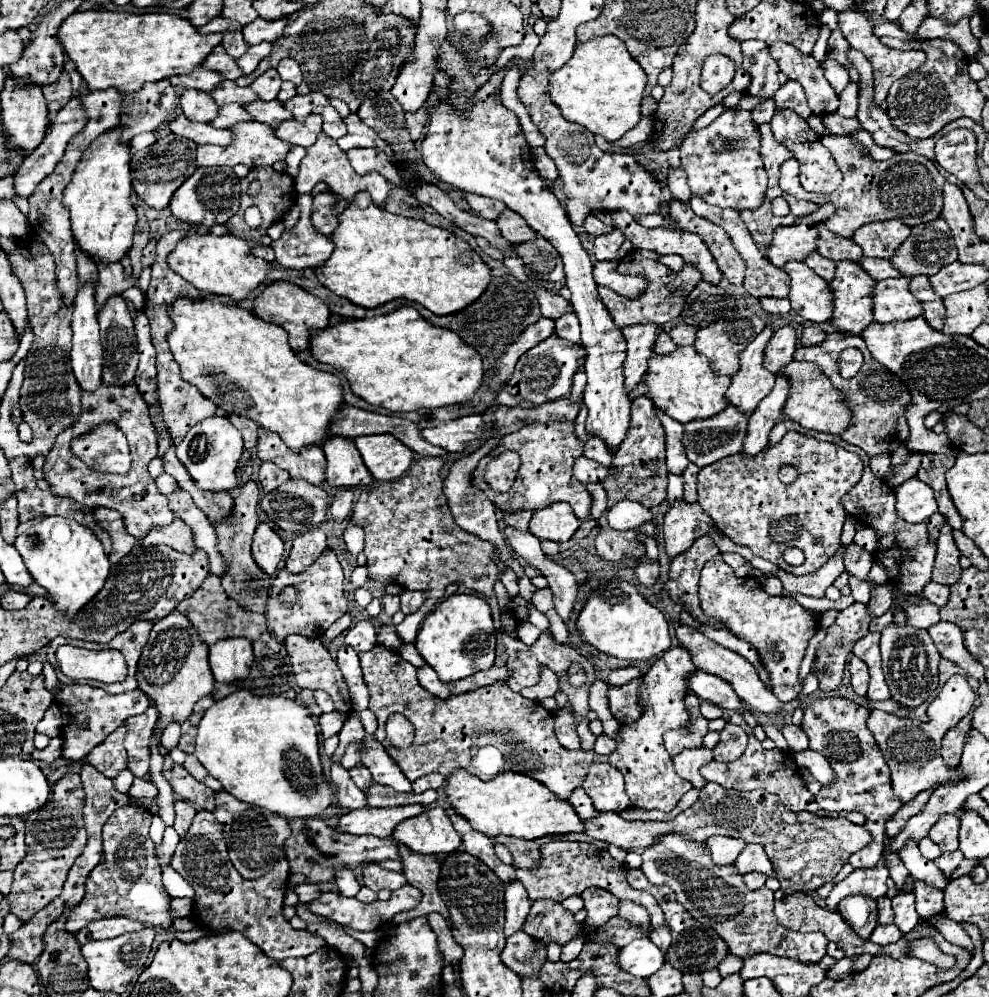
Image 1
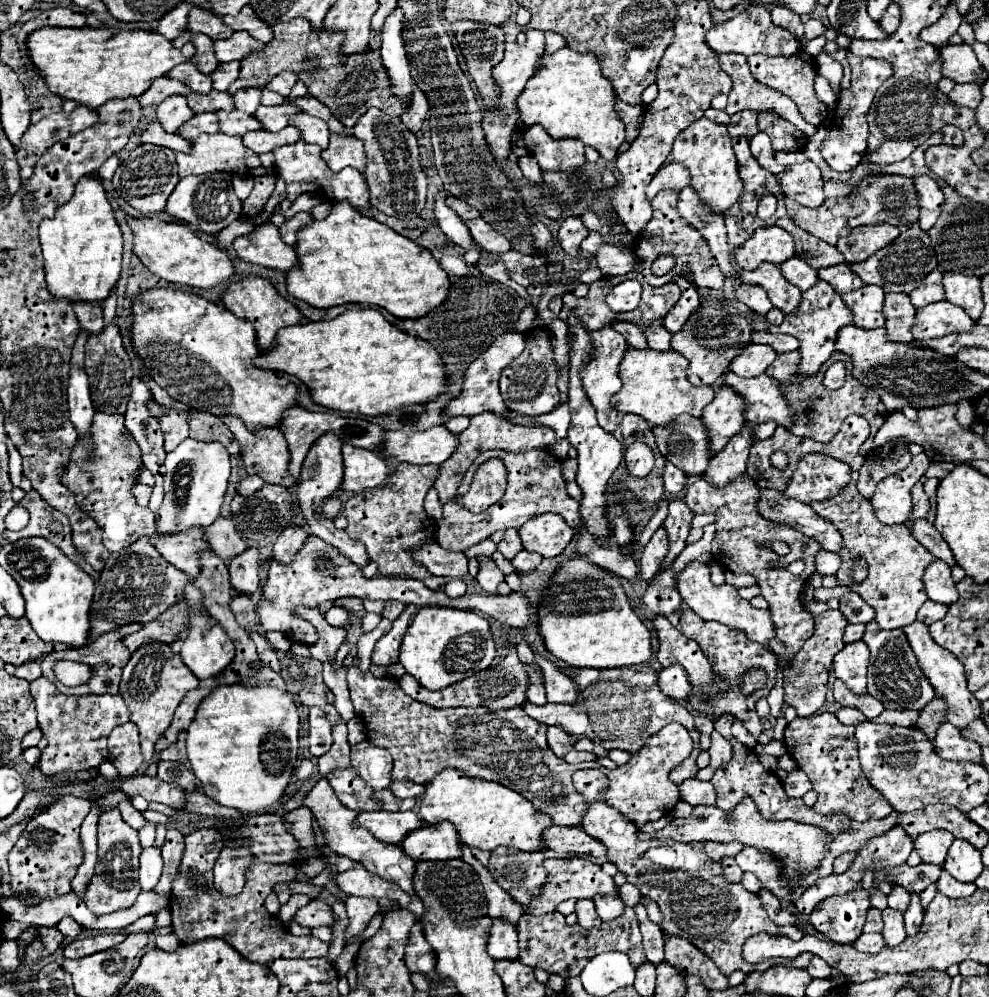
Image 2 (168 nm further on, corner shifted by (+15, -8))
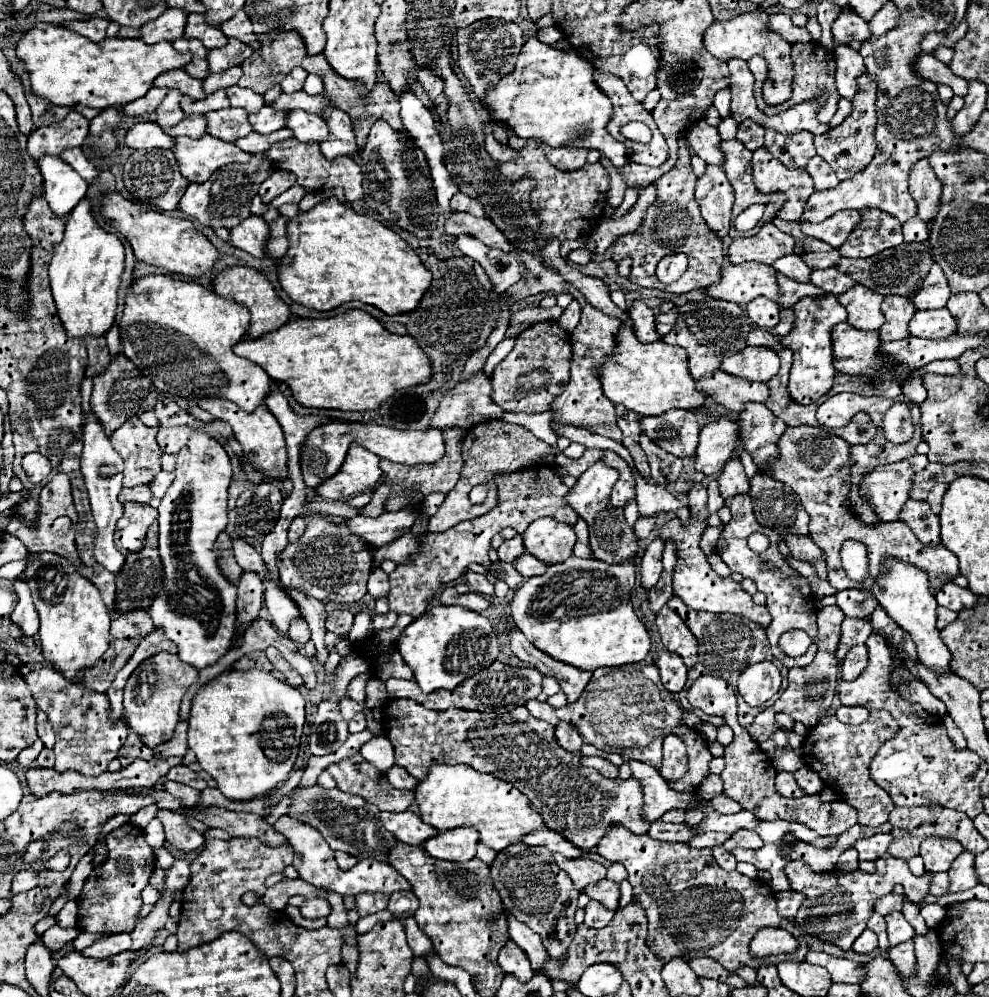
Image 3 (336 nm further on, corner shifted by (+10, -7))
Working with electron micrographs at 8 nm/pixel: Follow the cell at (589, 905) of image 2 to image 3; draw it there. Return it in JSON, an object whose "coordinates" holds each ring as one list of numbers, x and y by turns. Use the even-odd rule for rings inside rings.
{"coordinates":[[589,901,585,907,585,925,601,929,605,925,609,925,613,919,613,911,609,911,607,907,603,907,599,901]]}

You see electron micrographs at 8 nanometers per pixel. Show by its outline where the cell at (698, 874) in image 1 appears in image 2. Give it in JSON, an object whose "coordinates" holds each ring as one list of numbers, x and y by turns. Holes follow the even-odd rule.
{"coordinates":[[597,769,576,770,572,782,588,804,586,814,582,818,582,828,608,846,608,860,614,862,618,870,626,874,630,884,638,886,644,896,654,898,658,902,664,914,664,932,688,938,706,956,710,956,718,970,726,976,730,976,734,970,754,972,766,970,776,964,784,964,790,968,806,968,810,964,810,952,804,952,796,958,770,958,754,966,748,964,742,958,742,946,750,936,756,936,760,932,770,936,800,934,800,930,796,926,776,926,764,912,758,894,748,892,742,884,730,884,722,874,722,866,706,858,702,842,682,844,674,840,638,840,636,826,626,826,626,818,606,804,604,794,608,790,608,778,604,772]]}

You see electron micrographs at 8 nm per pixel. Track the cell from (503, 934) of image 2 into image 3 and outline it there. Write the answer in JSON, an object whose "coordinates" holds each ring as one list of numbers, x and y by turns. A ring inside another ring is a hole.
{"coordinates":[[507,941,507,945,501,949,499,967,519,981,529,981,533,977,529,959,525,957,525,953,521,953,521,949,517,949,517,945,513,945,513,941]]}

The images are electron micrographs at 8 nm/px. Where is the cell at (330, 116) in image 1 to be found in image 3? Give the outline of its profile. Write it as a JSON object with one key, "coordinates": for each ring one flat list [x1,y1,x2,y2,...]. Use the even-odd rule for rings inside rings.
{"coordinates":[[291,109,287,111,285,127,293,131,293,137,297,141,323,141,329,135,329,129,325,121,319,115,305,113,303,109]]}

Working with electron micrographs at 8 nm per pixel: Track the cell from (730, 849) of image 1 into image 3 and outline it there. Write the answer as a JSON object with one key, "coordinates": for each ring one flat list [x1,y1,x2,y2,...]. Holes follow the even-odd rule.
{"coordinates":[[739,829,737,833,733,833,733,837,723,845,727,851,733,851,735,847,743,847,743,849,759,849,763,845,761,837,755,831,747,831,747,829]]}

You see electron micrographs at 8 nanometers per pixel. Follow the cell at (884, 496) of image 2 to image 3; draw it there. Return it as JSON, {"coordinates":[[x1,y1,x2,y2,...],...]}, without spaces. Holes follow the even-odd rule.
{"coordinates":[[915,453,905,461,875,467,859,483,861,497,881,521,897,521,903,503,909,499,911,477,925,469,927,463,927,455]]}

